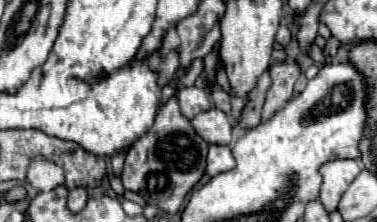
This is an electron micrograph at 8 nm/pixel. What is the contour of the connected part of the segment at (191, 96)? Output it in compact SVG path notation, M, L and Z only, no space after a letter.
M183 87L177 93L177 99L179 99L179 107L187 119L193 119L195 115L199 115L201 111L207 111L211 107L207 93L197 87Z

